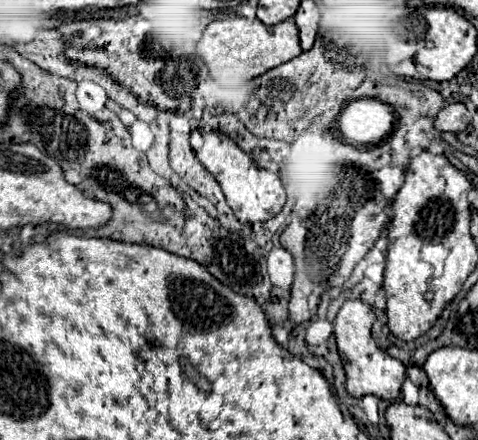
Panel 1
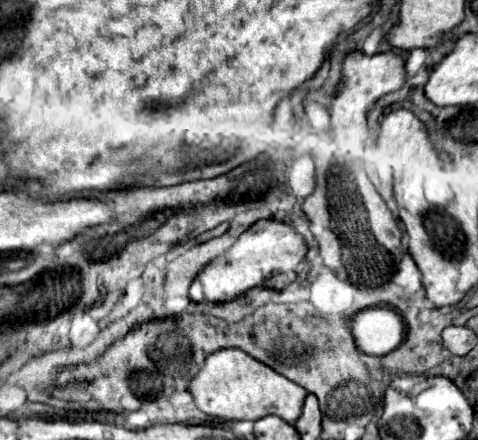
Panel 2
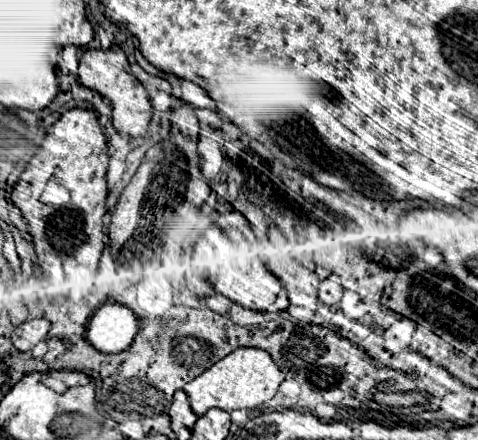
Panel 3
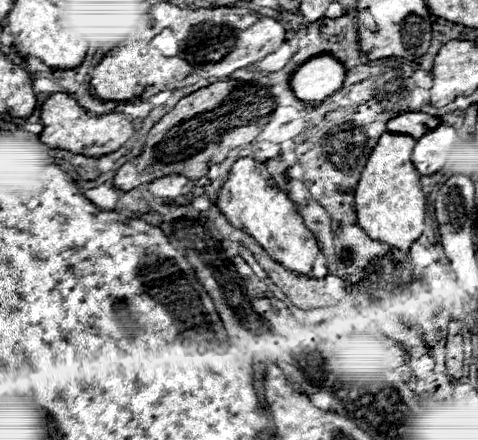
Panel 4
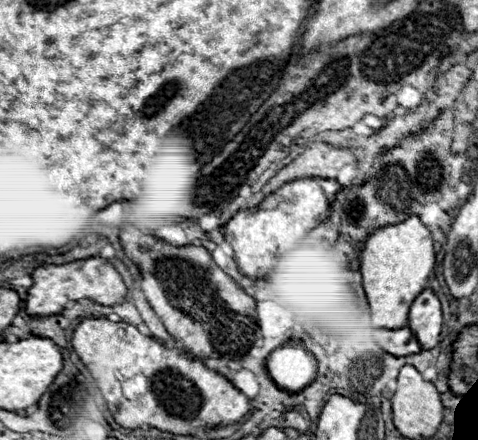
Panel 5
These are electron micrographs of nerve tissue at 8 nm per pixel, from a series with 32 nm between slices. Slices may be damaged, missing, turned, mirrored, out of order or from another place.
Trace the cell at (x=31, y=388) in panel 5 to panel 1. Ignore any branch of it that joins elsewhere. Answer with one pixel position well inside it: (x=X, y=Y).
(x=472, y=391)

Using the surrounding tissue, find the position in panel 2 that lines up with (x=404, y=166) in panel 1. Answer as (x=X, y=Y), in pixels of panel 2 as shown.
(x=421, y=290)

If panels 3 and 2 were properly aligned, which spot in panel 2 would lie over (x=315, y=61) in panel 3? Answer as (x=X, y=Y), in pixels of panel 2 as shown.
(x=168, y=78)

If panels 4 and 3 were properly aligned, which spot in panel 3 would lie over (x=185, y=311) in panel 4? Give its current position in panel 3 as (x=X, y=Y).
(x=330, y=156)

